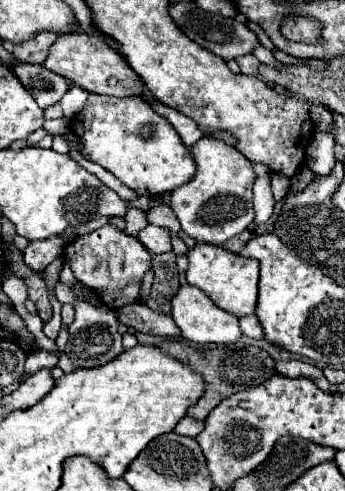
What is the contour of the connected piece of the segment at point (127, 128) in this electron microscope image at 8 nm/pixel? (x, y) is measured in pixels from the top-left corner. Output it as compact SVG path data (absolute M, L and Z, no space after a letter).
M89 94L83 110L71 120L71 130L83 140L83 154L87 160L97 162L111 174L115 174L125 186L135 190L141 196L157 196L161 192L173 190L185 182L189 182L195 174L195 162L189 154L187 146L183 144L177 130L161 116L157 114L143 96L101 96L101 94Z

